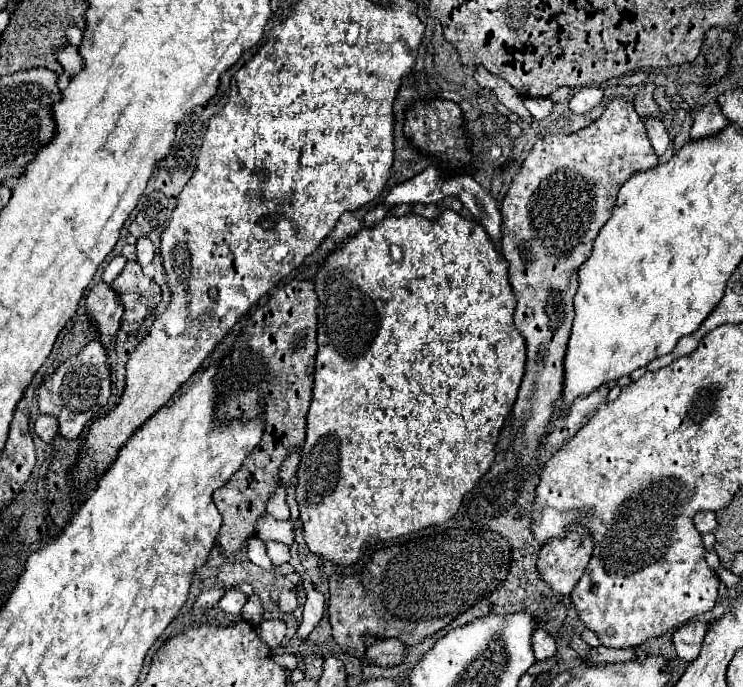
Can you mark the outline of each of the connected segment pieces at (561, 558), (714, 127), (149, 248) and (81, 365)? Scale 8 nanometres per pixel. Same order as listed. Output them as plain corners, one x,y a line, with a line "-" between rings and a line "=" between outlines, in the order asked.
570,526
564,538
552,538
538,554
542,580
560,594
570,594
584,574
594,550
592,534
582,526
=
708,102
704,108
700,108
694,116
694,124
690,130
690,138
706,138
716,132
720,132
726,126
726,116
722,114
718,102
=
138,238
136,248
138,248
138,262
140,262
140,266
148,266
154,260
154,246
152,246
150,238
=
100,340
88,342
76,356
60,364
60,368
40,386
38,406
40,412
58,418
60,436
76,440
84,430
86,422
98,412
110,398
110,364
106,350

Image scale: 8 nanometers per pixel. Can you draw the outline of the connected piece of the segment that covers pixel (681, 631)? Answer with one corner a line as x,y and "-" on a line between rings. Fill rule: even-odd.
692,620
674,632
674,646
676,646
678,660
692,662
698,658
706,630
708,630
708,626
704,622

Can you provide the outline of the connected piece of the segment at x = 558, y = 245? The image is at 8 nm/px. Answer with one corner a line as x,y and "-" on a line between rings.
614,98
604,114
590,126
562,136
552,134
544,136
534,144
528,158
524,160
520,172
514,176
510,190
502,202
502,216
504,216
504,258
509,263
509,281
516,294
518,306
514,324
518,332
526,338
528,346
528,362
526,374
518,392
518,400
514,404
514,428
516,430
516,444
526,444
518,450
520,462
534,462
536,458
536,444
538,438
544,434
544,428
552,416
552,404
562,394
564,386
564,356
570,336
570,326
574,322
574,306
572,298
578,286
578,270
590,258
592,244
612,216
612,208
616,202
616,194
620,186
638,170
648,170
650,166
658,164
658,156
646,136
642,118
634,110
634,104
624,98

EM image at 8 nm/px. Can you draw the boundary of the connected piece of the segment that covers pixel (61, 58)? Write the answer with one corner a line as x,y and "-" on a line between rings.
64,46
64,50
54,50
56,56
58,56
58,64
62,64
62,70
68,74
68,76
74,76
80,66
82,66
82,60
80,60
80,54
78,54
78,48
74,46

